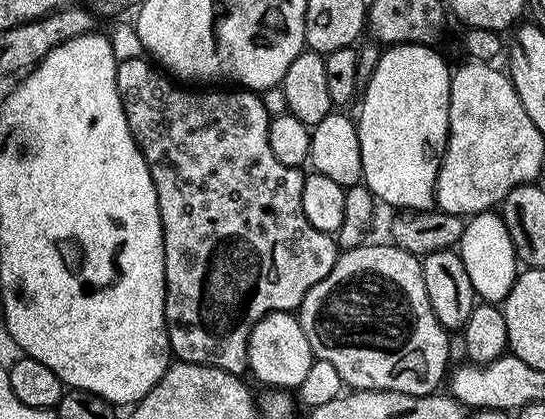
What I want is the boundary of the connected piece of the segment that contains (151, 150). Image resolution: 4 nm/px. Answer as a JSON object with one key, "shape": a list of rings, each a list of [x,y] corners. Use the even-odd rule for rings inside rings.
{"shape":[[[130,58],[127,62],[124,60],[118,62],[118,90],[122,93],[122,106],[126,109],[130,130],[146,157],[158,193],[166,253],[166,320],[169,323],[170,348],[175,359],[220,368],[229,374],[242,376],[248,370],[250,329],[264,315],[276,310],[297,311],[306,293],[316,284],[320,284],[320,280],[324,280],[324,276],[328,276],[328,272],[332,272],[332,268],[338,263],[340,246],[334,243],[335,235],[320,232],[312,228],[312,224],[308,224],[308,216],[304,216],[302,207],[302,193],[306,183],[303,171],[293,166],[282,166],[280,160],[276,160],[276,152],[272,152],[270,143],[272,115],[267,110],[265,101],[255,91],[245,88],[210,88],[207,89],[210,90],[207,94],[193,94],[190,91],[193,89],[175,84],[157,65],[149,66],[145,62],[147,59],[142,58]]]}

